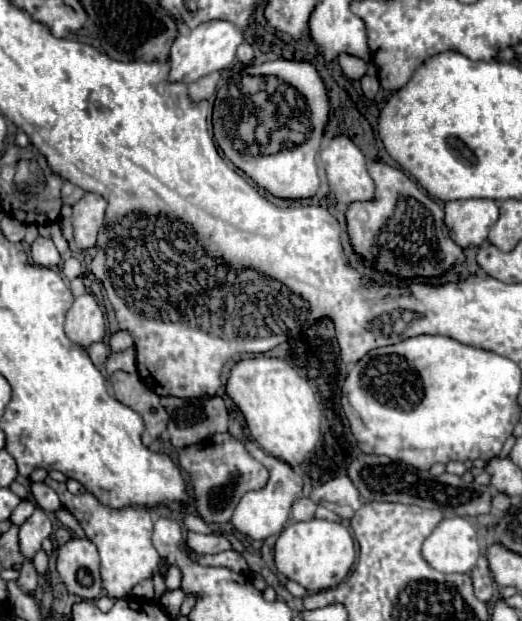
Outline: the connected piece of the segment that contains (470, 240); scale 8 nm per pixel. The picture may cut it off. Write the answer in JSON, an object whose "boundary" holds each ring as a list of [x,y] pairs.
{"boundary":[[[452,200],[446,202],[446,226],[450,238],[460,248],[482,246],[488,230],[498,220],[498,204],[494,200]]]}

